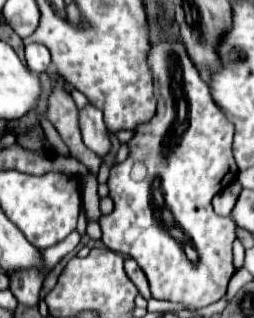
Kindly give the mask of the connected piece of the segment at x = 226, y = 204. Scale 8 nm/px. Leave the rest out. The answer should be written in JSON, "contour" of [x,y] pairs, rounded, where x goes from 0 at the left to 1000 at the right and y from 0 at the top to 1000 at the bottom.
{"contour":[[[874,597],[874,610],[858,610],[850,623],[835,629],[835,648],[850,673],[866,679],[902,679],[929,642],[921,616],[906,610],[906,597]]]}

